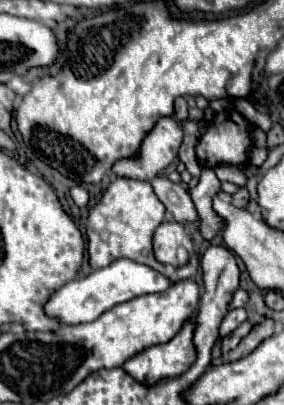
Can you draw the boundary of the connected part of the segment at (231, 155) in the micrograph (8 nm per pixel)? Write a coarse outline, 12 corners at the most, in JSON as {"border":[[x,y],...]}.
{"border":[[222,111],[196,145],[202,165],[248,163],[250,123]]}

